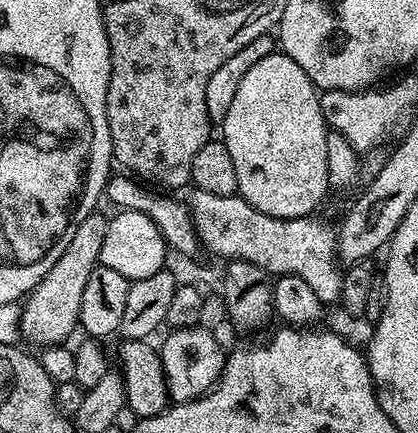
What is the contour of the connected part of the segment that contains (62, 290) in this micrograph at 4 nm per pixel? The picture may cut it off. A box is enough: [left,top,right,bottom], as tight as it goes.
[19,211,109,347]

